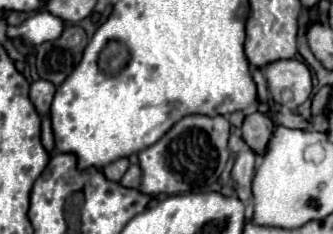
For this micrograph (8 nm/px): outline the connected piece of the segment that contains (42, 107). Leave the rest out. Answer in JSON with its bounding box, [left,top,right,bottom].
[30,80,56,114]

